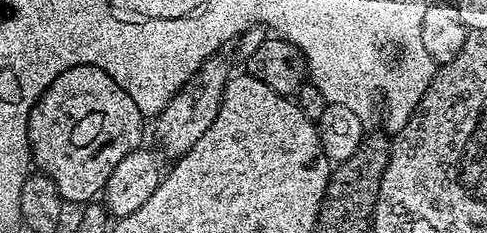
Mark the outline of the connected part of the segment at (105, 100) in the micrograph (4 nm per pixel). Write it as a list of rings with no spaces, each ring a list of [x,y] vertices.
[[[77,65],[58,75],[31,110],[27,132],[34,166],[51,178],[53,185],[57,185],[59,196],[68,204],[90,204],[94,200],[91,198],[94,195],[96,198],[109,181],[109,173],[113,173],[119,162],[144,142],[143,123],[145,117],[137,105],[133,105],[133,97],[129,97],[109,73],[93,65]]]

